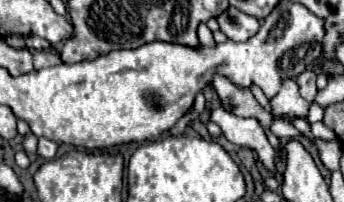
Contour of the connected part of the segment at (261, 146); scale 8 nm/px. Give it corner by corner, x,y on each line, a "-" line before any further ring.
218,107
218,109
210,111
210,121
220,125
224,137
230,143
254,149
258,153
260,161
266,165
266,169
272,171
278,181
282,181
282,175
274,169
274,149
266,137
264,125
258,119
254,119
254,117
242,119
242,117
236,117
234,113

